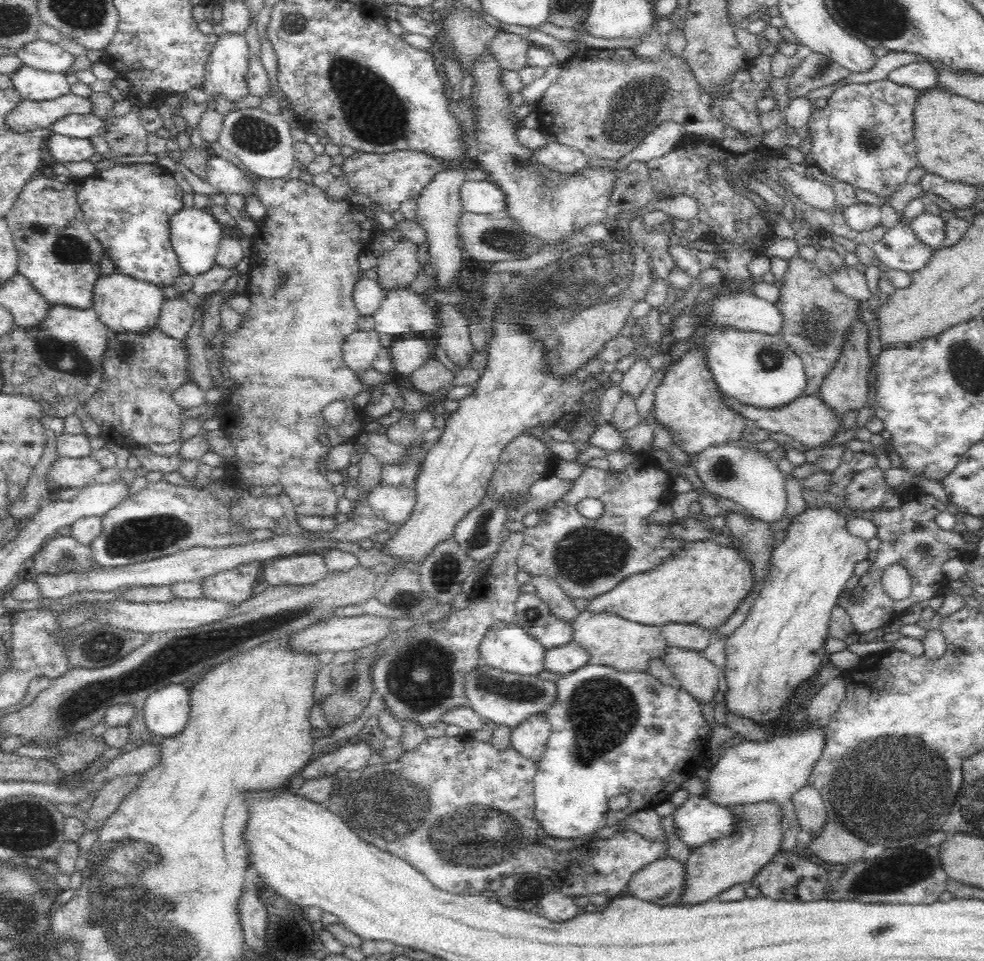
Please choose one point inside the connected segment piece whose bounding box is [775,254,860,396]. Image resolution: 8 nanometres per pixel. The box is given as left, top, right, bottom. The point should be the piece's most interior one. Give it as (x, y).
(817, 317)

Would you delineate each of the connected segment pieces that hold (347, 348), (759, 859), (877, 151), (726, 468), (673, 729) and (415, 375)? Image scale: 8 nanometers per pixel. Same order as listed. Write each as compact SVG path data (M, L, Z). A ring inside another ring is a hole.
M358 330L346 336L342 346L342 359L355 373L368 370L381 350L380 336L376 330Z
M760 801L752 804L741 804L730 806L730 813L736 817L738 828L736 832L730 833L727 837L710 841L706 845L691 849L689 859L684 863L686 867L686 880L684 880L684 892L680 894L677 904L693 905L717 898L720 892L728 890L731 886L742 882L748 883L753 876L779 851L782 844L782 836L785 834L783 828L783 813L780 805L774 801Z
M877 80L866 84L840 85L828 96L824 108L811 110L807 134L812 139L810 155L815 165L828 174L855 188L874 193L890 202L892 194L907 182L910 170L919 167L914 138L914 105L920 90L900 86L891 80Z
M724 443L700 451L696 458L697 475L710 493L738 502L754 519L766 524L784 518L788 502L785 489L786 474L778 469L778 464L770 461L770 457L766 457L765 452Z
M585 664L577 668L576 672L564 674L556 680L556 702L550 706L547 719L552 731L548 738L547 746L542 758L538 761L538 772L533 780L535 818L540 822L546 836L553 838L580 838L586 834L594 834L600 828L614 826L624 820L635 811L654 808L662 802L668 801L669 797L680 789L682 782L695 776L697 769L707 764L709 755L709 739L711 728L704 719L703 706L698 703L686 690L673 688L658 681L656 677L647 672L621 672L620 669L608 667L608 665ZM626 794L630 799L628 806L621 811L614 812L608 806L608 800L612 796Z
M435 358L428 359L409 376L410 384L416 391L438 395L442 388L450 385L454 378L454 371Z

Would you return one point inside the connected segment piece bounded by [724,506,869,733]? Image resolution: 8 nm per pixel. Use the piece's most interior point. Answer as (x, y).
(779, 647)

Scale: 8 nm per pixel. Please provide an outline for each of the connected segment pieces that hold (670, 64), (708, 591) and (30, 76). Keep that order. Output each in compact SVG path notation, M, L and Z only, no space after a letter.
M664 46L664 52L662 52L662 56L656 56L654 60L648 60L643 56L638 56L631 48L612 48L612 49L596 49L596 48L586 48L585 51L577 51L573 53L570 58L560 64L561 72L557 76L556 80L552 81L549 87L544 91L543 96L537 102L535 113L539 118L539 124L543 128L543 130L549 135L555 135L557 137L557 141L560 144L574 147L589 159L598 159L604 158L608 160L619 160L623 156L626 156L628 152L634 150L644 137L653 129L660 124L660 122L664 122L667 120L672 120L674 122L678 122L682 124L682 126L686 129L687 136L713 136L714 138L728 138L734 139L738 136L738 131L732 127L728 127L728 125L724 125L722 121L716 119L714 115L712 115L712 111L709 111L709 104L706 99L703 98L703 90L701 86L696 82L695 76L692 74L692 71L689 69L689 66L686 64L686 61L681 56L673 56L673 52Z
M714 540L686 541L672 556L655 569L637 572L621 580L612 590L587 600L586 611L599 613L608 611L640 624L661 627L669 622L700 625L708 630L720 628L726 619L738 608L742 599L752 591L753 567L750 561L731 546L722 546Z
M26 65L17 68L11 75L13 87L24 99L33 101L54 100L70 93L66 74L38 70Z

